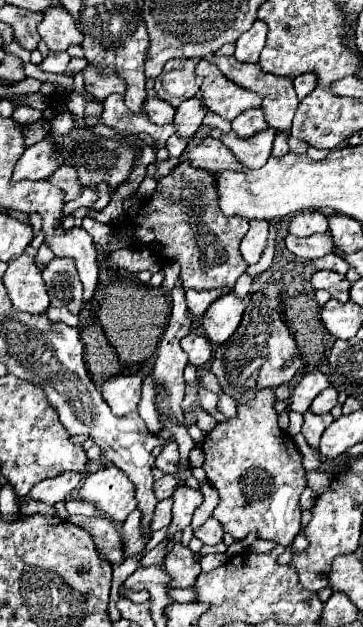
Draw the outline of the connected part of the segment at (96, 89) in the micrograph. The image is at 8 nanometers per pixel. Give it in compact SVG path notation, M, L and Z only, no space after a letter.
M85 68L83 72L85 72L85 82L87 82L85 90L89 90L97 100L103 100L113 92L117 92L117 94L127 92L127 84L119 76L101 78L101 74L97 74L97 70L89 70L89 68Z

